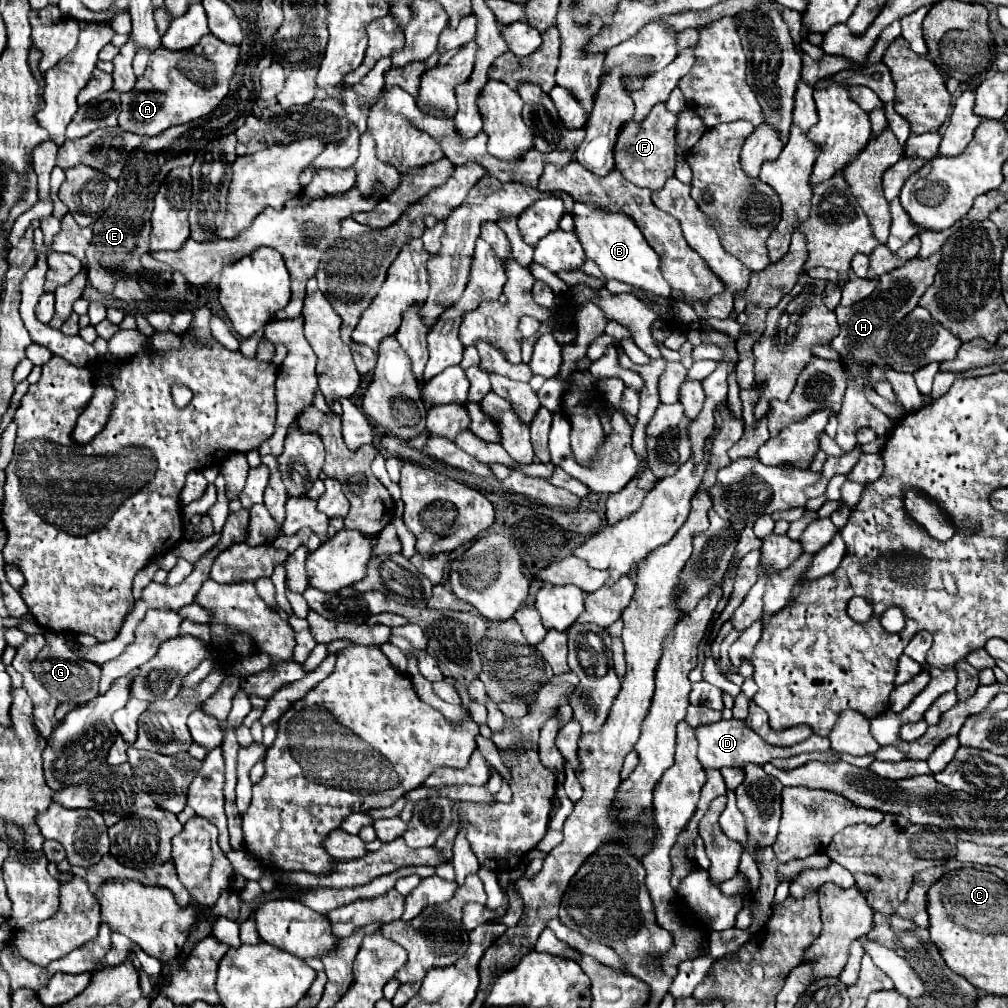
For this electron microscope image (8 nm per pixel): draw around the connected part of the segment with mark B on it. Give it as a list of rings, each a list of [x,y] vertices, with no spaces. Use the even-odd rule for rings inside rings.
[[[576,202],[574,224],[576,224],[574,232],[578,234],[586,256],[598,264],[598,268],[602,270],[606,278],[612,278],[630,286],[638,286],[656,298],[674,300],[672,290],[660,270],[660,256],[648,246],[638,226],[626,214],[612,214],[608,210],[596,210],[588,204]]]

